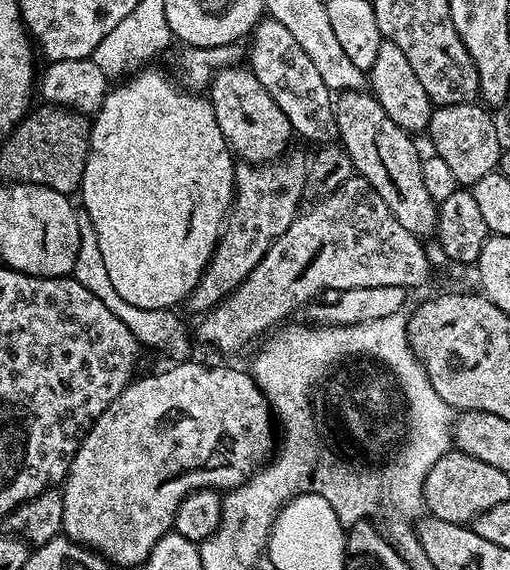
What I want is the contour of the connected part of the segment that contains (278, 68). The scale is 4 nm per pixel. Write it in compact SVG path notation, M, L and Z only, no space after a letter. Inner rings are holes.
M272 16L266 17L253 27L252 38L248 69L253 71L259 84L267 88L271 100L279 104L283 116L287 116L290 127L313 142L332 143L338 137L336 116L327 86L320 79L311 53L303 52L303 48L299 46L295 37L291 36L291 32L287 32L287 28L283 28L283 24L279 24Z

